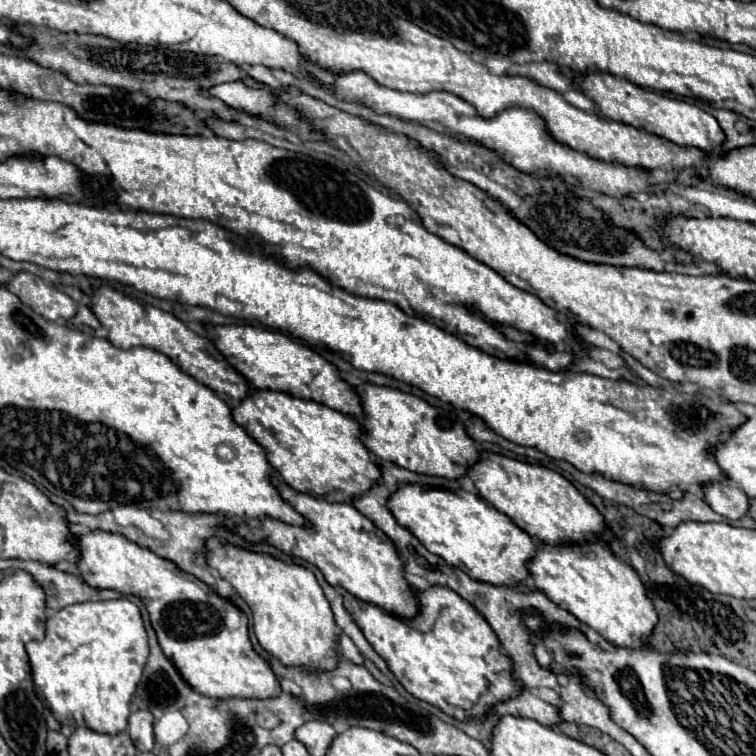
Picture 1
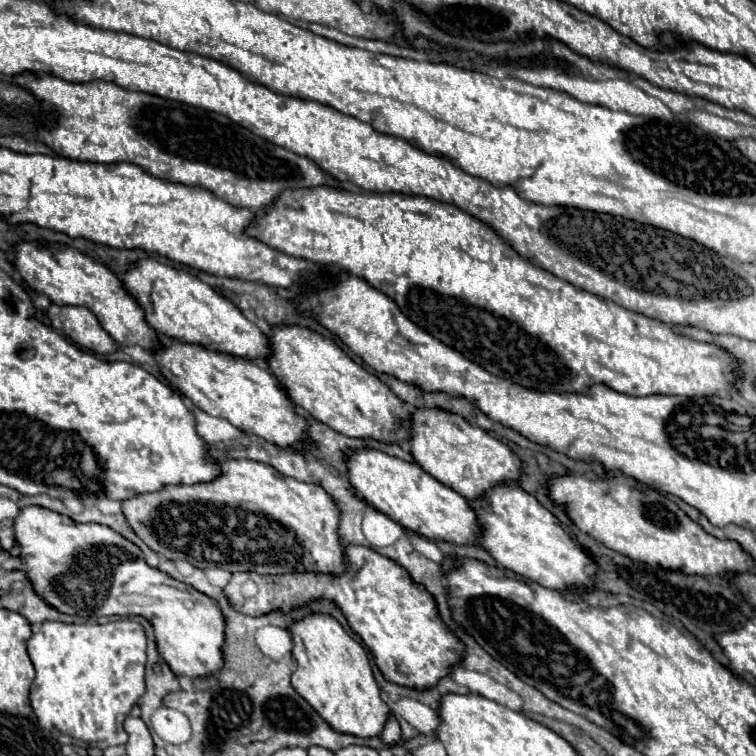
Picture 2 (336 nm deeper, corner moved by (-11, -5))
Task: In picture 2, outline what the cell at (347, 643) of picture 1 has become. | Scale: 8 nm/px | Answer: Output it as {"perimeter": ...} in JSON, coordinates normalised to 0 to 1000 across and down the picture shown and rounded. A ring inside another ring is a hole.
{"perimeter":[[[521,946],[513,948],[513,954],[511,954],[503,975],[505,975],[505,980],[508,980],[513,988],[519,988],[519,985],[524,985],[524,980],[529,980],[529,959],[526,959],[526,954],[524,954]]]}

